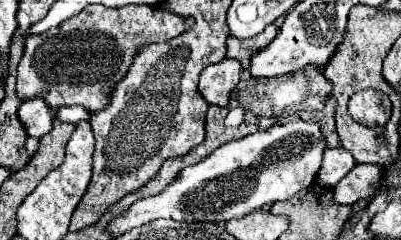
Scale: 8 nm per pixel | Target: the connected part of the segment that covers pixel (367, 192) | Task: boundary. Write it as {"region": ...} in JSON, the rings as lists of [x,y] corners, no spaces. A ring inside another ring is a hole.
{"region":[[[355,164],[355,168],[335,186],[335,202],[355,204],[371,198],[381,186],[381,166],[377,164]]]}

